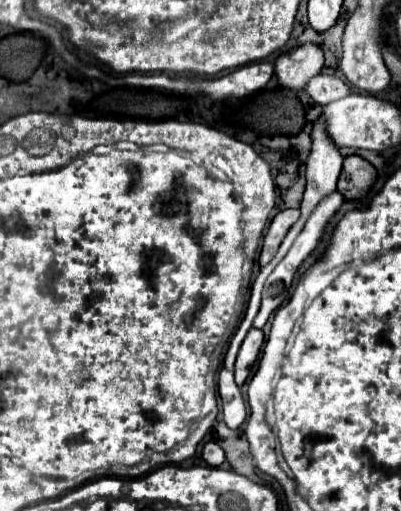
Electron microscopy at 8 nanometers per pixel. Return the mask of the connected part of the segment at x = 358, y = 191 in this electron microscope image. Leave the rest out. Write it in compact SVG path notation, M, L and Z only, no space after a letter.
M347 156L341 170L341 182L337 190L345 200L363 200L377 180L377 170L361 156Z

